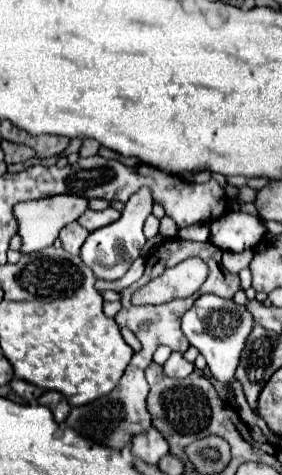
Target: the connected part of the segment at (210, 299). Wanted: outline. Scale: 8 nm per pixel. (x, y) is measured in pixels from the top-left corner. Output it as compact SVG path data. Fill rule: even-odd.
M204 294L200 296L194 306L182 316L182 332L186 334L188 342L200 350L200 354L206 358L206 364L212 372L212 378L216 378L220 384L224 384L228 396L228 402L232 408L240 410L236 402L236 394L232 388L234 382L234 372L240 364L240 354L244 350L246 338L250 336L254 328L254 318L246 310L246 306L238 306L234 300L218 298L216 294Z

